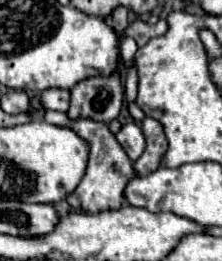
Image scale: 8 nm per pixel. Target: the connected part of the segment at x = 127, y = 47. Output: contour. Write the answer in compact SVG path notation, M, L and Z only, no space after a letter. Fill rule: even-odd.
M126 37L126 39L124 39L124 43L120 45L120 55L122 55L122 59L124 59L126 67L130 65L130 61L132 61L132 57L134 57L134 53L136 53L136 51L138 51L136 41L134 41L132 37Z

